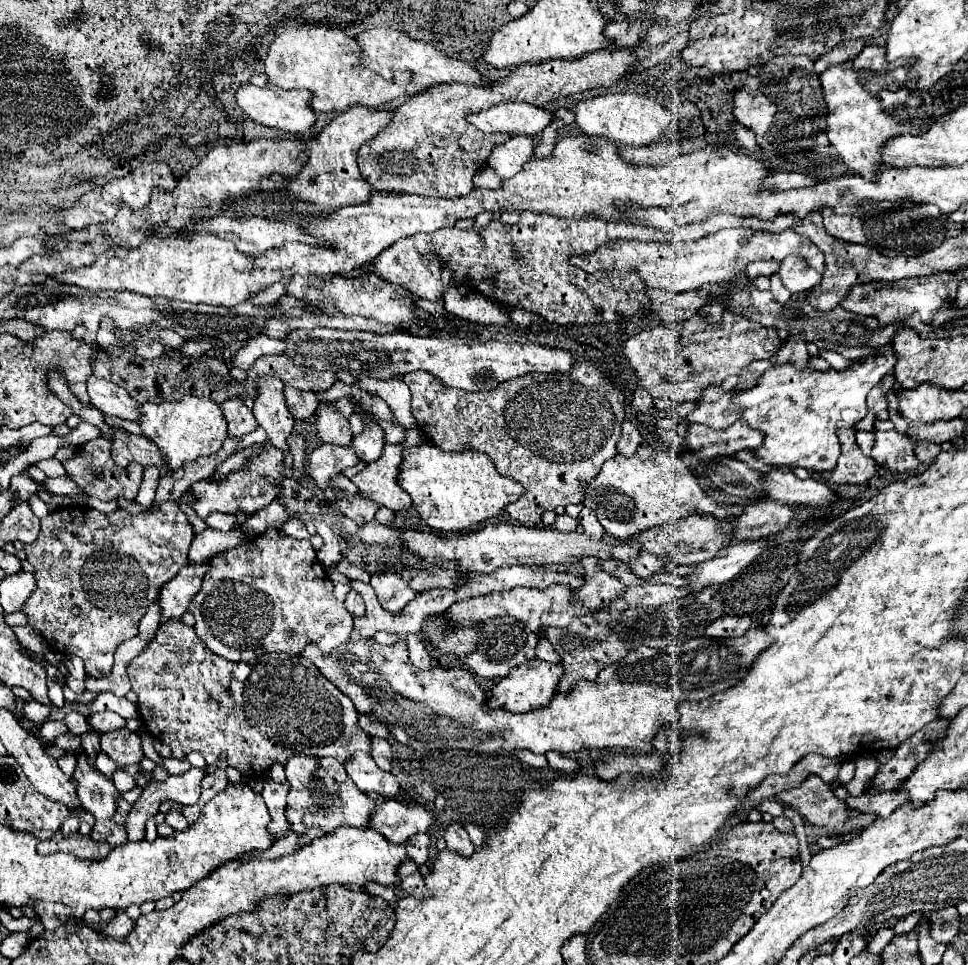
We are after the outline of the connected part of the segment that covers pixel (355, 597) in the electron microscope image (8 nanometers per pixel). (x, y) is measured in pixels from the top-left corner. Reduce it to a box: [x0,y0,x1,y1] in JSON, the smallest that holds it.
[345,589,365,617]

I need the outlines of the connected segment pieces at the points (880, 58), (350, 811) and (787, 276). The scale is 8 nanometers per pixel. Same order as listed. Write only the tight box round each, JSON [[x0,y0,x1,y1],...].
[[853,45,891,71],[285,755,375,833],[777,255,821,294]]

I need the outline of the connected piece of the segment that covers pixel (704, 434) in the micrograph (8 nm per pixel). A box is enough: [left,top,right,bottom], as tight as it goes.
[691,421,761,455]

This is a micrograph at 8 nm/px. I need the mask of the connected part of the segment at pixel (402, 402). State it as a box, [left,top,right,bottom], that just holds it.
[359,375,417,427]

